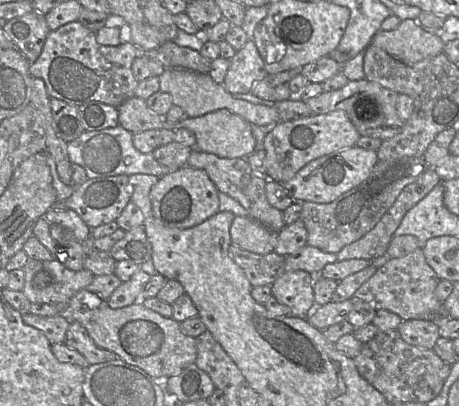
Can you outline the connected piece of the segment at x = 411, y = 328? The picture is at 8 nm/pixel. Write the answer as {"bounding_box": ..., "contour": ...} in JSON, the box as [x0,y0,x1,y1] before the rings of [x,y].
{"bounding_box":[396,319,440,349],"contour":[[[431,319],[403,320],[396,330],[404,341],[423,349],[432,349],[440,337],[439,322]]]}

